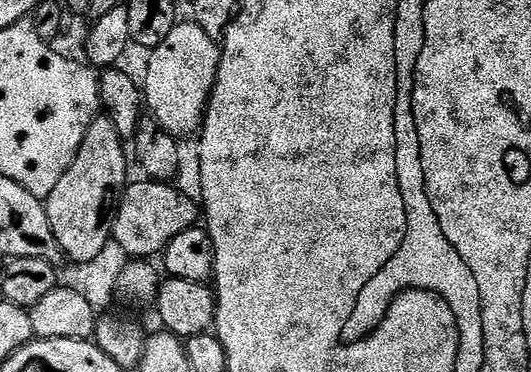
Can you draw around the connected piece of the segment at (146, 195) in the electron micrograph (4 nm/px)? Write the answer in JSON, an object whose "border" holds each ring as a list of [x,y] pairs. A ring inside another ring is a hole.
{"border":[[[141,181],[142,183],[131,182],[123,190],[117,204],[116,210],[112,215],[112,239],[122,250],[123,256],[133,257],[135,260],[149,260],[152,256],[161,256],[166,250],[168,241],[184,229],[195,226],[200,219],[200,207],[197,202],[194,203],[182,191],[177,191],[174,185],[170,183],[155,183],[153,181]]]}

